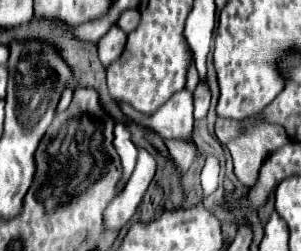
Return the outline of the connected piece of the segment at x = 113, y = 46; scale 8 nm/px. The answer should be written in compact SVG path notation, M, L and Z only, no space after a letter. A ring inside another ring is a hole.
M117 25L112 26L98 42L98 56L105 67L121 55L127 35Z

